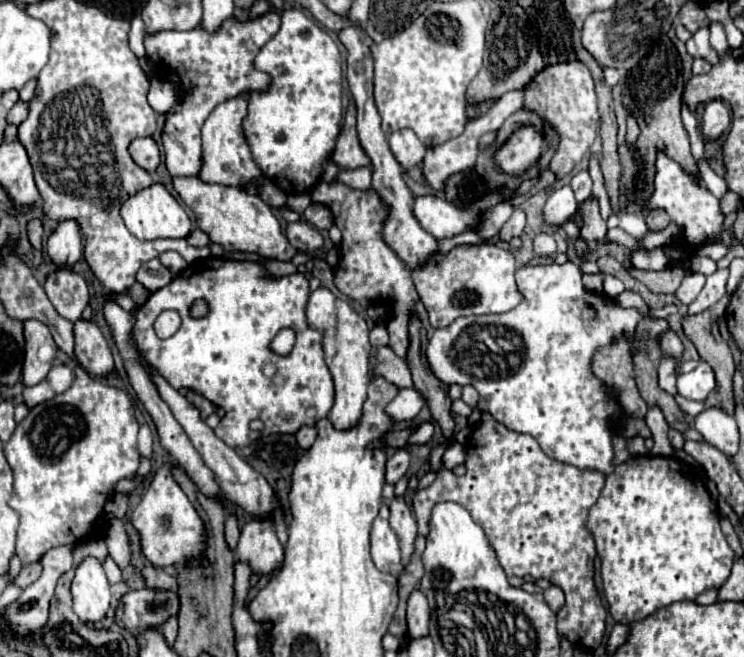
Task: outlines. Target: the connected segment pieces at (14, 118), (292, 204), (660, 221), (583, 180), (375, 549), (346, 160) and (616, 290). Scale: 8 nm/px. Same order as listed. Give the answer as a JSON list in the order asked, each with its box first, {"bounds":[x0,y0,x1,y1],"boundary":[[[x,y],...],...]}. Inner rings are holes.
[{"bounds":[6,102,28,126],"boundary":[[[16,102],[14,108],[12,108],[12,110],[8,112],[8,116],[6,116],[6,122],[18,126],[20,122],[26,120],[26,116],[28,116],[28,102]]]},{"bounds":[286,194,310,214],"boundary":[[[292,194],[292,196],[288,196],[288,202],[286,202],[286,208],[288,210],[294,210],[294,212],[298,212],[298,214],[302,214],[308,206],[310,206],[310,196],[308,194]]]},{"bounds":[648,210,668,230],"boundary":[[[656,210],[656,212],[652,212],[652,214],[648,216],[648,228],[650,228],[650,230],[662,230],[662,228],[666,228],[666,226],[668,226],[668,216],[666,216],[666,212]]]},{"bounds":[570,170,592,204],"boundary":[[[586,170],[578,172],[572,180],[570,180],[570,186],[576,194],[576,200],[578,204],[582,204],[584,200],[588,200],[592,196],[592,180],[590,180],[590,174]]]},{"bounds":[370,504,400,574],"boundary":[[[388,504],[380,506],[380,514],[376,516],[370,532],[370,544],[372,544],[372,560],[380,572],[398,574],[400,572],[400,546],[398,536],[388,524]]]},{"bounds":[332,102,370,170],"boundary":[[[352,102],[348,106],[348,114],[346,114],[342,132],[338,136],[332,160],[336,162],[336,166],[340,170],[354,170],[354,168],[370,164],[370,158],[366,156],[366,152],[362,150],[362,146],[358,142],[358,134],[356,134],[356,110],[354,110]]]},{"bounds":[604,274,624,298],"boundary":[[[604,274],[604,292],[606,292],[608,296],[616,298],[618,294],[624,292],[624,284],[622,284],[616,276],[612,276],[612,274]]]}]

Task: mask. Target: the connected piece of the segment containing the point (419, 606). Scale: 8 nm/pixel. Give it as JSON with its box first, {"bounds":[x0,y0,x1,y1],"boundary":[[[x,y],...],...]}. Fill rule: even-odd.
{"bounds":[408,590,430,638],"boundary":[[[414,590],[408,600],[408,636],[410,638],[424,638],[428,636],[428,620],[430,620],[430,608],[428,600],[422,592]]]}

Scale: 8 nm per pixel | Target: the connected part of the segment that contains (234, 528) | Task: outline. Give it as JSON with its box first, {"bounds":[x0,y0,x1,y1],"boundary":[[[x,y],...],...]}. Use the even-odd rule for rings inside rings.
{"bounds":[226,514,240,550],"boundary":[[[228,514],[228,518],[226,518],[226,542],[232,550],[238,544],[238,536],[240,536],[240,530],[238,530],[238,522],[236,522],[236,514]]]}

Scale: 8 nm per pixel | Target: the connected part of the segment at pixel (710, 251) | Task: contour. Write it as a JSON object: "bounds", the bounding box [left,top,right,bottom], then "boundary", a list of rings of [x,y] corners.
{"bounds":[698,242,728,262],"boundary":[[[714,242],[714,244],[704,246],[704,248],[700,248],[700,250],[698,250],[698,254],[708,256],[708,258],[712,258],[714,262],[718,262],[720,258],[724,258],[724,256],[726,256],[726,252],[728,252],[728,246],[726,246],[724,242]]]}

